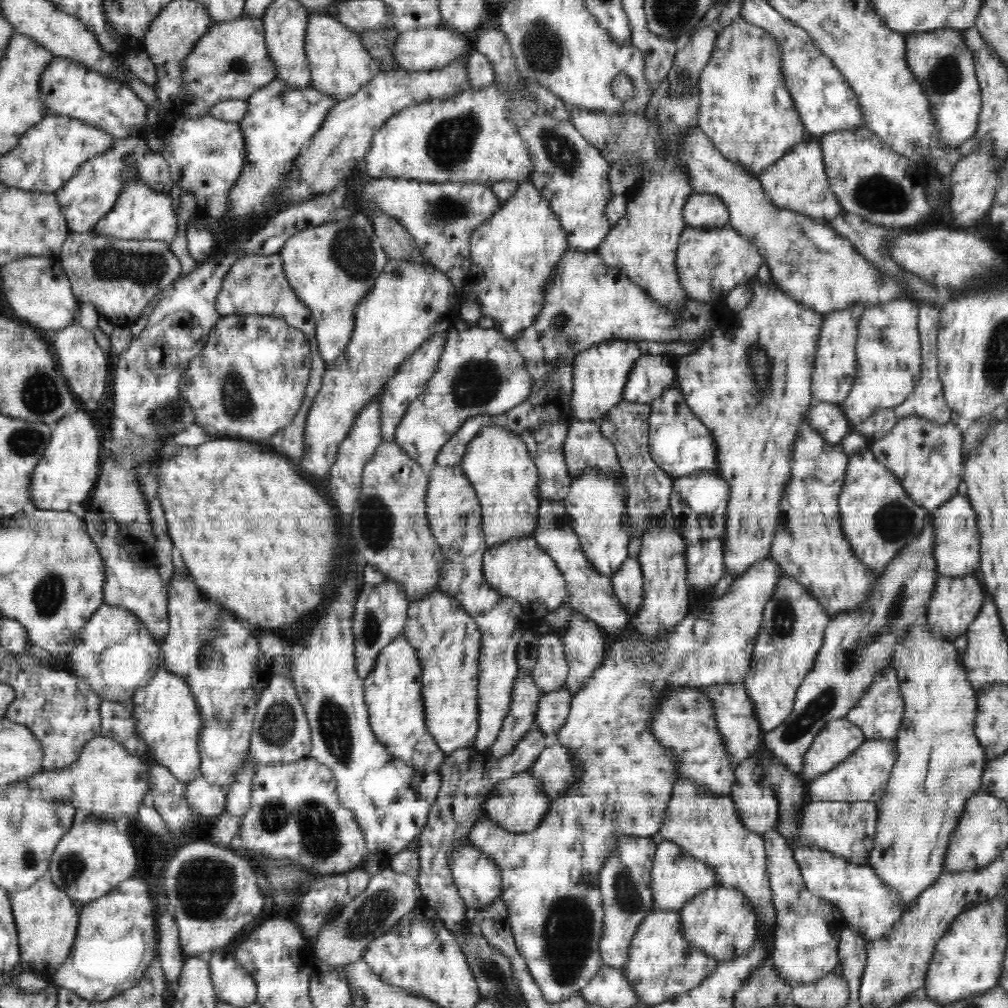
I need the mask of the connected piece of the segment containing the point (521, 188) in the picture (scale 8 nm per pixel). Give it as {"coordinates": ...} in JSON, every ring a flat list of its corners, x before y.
{"coordinates":[[526,179,518,182,514,196,472,233,468,258,471,269,463,280,461,295,480,305,485,316,499,322,501,332,509,338,531,326,544,304,546,284,569,249,566,233,550,203,541,196,535,184]]}

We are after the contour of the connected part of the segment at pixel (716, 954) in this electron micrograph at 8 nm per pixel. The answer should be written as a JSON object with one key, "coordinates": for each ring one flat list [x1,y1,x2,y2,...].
{"coordinates":[[714,886,699,892,680,911,680,933,700,951,710,955,718,964,745,955,756,942,758,921,752,902,736,888]]}

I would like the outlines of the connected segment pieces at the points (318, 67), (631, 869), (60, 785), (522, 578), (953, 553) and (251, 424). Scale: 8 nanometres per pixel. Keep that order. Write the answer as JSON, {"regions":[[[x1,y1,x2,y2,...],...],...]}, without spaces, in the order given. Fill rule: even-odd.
{"regions":[[[312,14,306,30,304,50,310,65,311,84,322,93,330,95,332,99,336,99,336,102,354,95,379,73,379,64,366,51,359,33,337,22,329,14,325,16]],[[622,836,617,848,607,857,599,875,603,900,603,932,600,938,602,964,621,968,628,962,630,942,644,918,654,910,651,873,657,844,651,837]],[[98,735,84,745,76,762,62,770,37,772,30,777,30,785,40,789,44,800,70,803,76,809,87,810,87,816,114,819,124,814,132,817,150,790,150,765,150,760,128,753,118,741]],[[533,537,516,538,489,547,483,556,483,575,486,582,502,595,518,601,526,612,542,617,567,604,568,591,562,572,554,559]],[[962,490,930,513,933,516,933,527,935,528,934,556,939,575,958,578,970,573,980,574,981,536,976,513,964,491]],[[243,314,243,315,228,315,222,316,216,326,212,328,208,334,208,342,204,344,204,348,188,365,188,369,179,381,178,394,192,405,192,411,196,415,197,425,200,428,212,426,218,431,216,438,218,439,246,439,258,443,262,439,267,439,270,436,276,435,282,428,288,427,294,416,302,406,306,388,311,376,311,348,308,344,306,335,300,329,294,328,284,320,273,317,272,315,259,315,259,314]]]}

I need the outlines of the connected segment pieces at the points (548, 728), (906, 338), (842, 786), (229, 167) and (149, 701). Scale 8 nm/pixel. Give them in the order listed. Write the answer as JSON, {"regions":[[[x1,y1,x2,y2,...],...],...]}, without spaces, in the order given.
{"regions":[[[564,686,543,693,537,704,535,728,545,735,557,733,566,724,573,695]],[[909,298,884,302,862,311,857,324,854,385,840,404,853,431,860,433,858,426,875,410,896,408,914,392,922,364,918,319,919,304]],[[868,739,831,771,812,780,807,797,812,801,874,801,878,804,885,795,896,755,894,740]],[[177,114,177,119,171,126,169,132,162,136,162,139,166,139,162,154,168,162,170,177,174,181,175,189,195,194,200,212,208,209,210,216,217,219,226,216,230,212,230,203,226,202,228,190,238,180,245,164,244,133,240,130,240,125,214,118,212,115,188,119]],[[160,668,148,684,136,689,131,699,134,703,132,716,136,719,134,733,146,741,147,753,158,765,168,768,178,780,192,782,200,774,198,738,202,730,202,717,190,685,184,677]]]}

